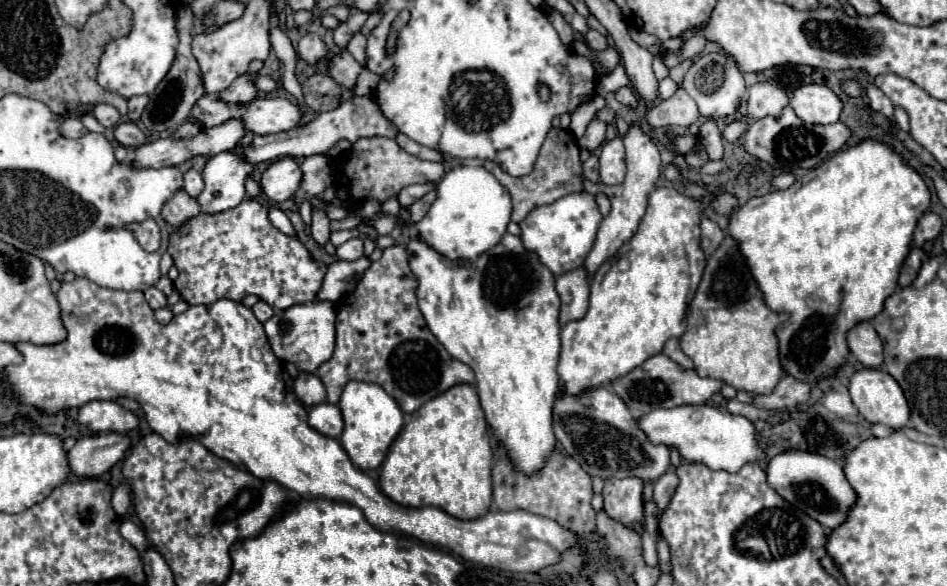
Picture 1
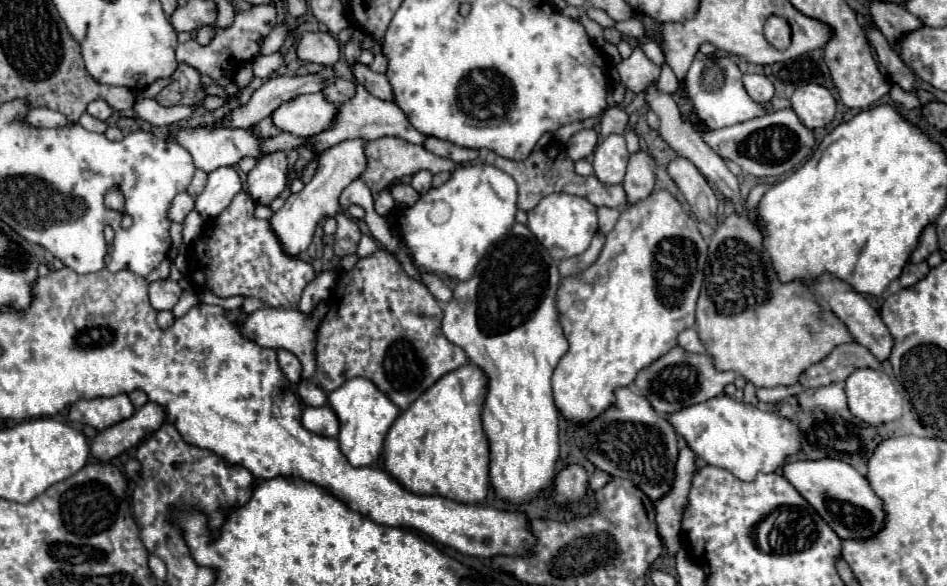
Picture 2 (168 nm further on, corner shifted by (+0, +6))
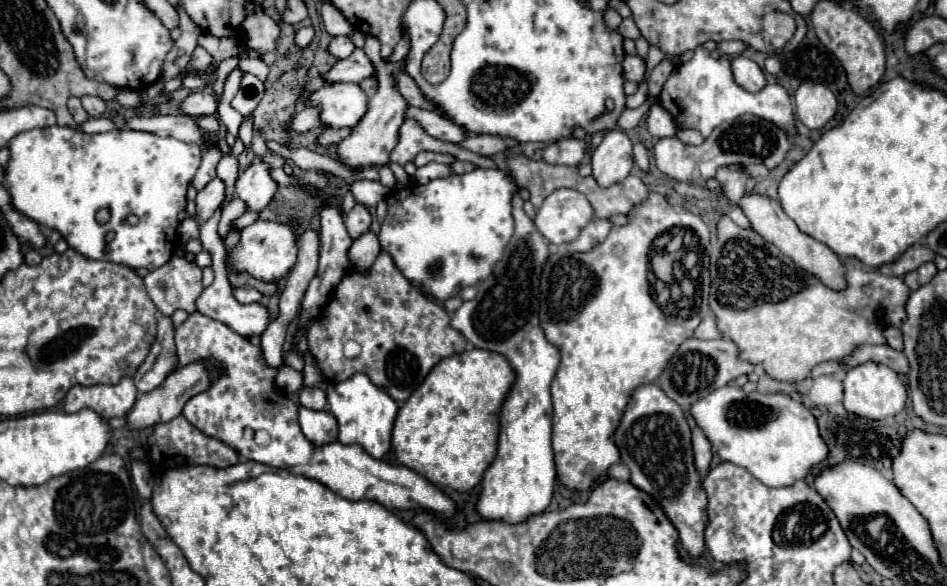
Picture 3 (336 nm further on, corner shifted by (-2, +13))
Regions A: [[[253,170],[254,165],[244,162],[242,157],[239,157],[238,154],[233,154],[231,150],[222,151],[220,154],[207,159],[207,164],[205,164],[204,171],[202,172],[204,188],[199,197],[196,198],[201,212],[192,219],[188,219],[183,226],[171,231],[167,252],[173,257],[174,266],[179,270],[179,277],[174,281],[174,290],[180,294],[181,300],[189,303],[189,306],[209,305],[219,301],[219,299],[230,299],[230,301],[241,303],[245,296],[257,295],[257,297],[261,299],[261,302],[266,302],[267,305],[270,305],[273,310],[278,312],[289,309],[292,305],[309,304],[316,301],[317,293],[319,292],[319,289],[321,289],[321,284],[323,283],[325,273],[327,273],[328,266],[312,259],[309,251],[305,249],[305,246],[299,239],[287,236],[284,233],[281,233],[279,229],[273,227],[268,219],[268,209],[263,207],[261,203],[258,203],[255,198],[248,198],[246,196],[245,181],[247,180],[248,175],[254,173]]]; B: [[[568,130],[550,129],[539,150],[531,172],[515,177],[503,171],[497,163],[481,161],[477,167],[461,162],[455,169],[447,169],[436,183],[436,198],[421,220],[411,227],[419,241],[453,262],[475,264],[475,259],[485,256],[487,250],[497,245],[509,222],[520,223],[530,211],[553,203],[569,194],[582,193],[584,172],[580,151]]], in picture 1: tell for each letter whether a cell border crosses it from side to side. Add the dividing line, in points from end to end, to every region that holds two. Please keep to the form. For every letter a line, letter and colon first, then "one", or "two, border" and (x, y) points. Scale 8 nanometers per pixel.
A: two, border (247, 197), (243, 198), (235, 206), (215, 214), (201, 212)
B: two, border (480, 163), (507, 189), (512, 204), (511, 219)

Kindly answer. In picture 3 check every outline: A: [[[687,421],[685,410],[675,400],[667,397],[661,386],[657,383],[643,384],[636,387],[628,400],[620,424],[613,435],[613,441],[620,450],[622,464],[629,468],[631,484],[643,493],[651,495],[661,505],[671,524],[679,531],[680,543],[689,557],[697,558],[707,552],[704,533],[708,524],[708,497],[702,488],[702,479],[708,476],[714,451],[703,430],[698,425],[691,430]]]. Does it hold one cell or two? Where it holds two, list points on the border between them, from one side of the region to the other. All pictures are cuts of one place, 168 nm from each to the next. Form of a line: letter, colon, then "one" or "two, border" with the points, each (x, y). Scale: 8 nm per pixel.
A: two, border (692, 430), (691, 449), (694, 466), (702, 478)

